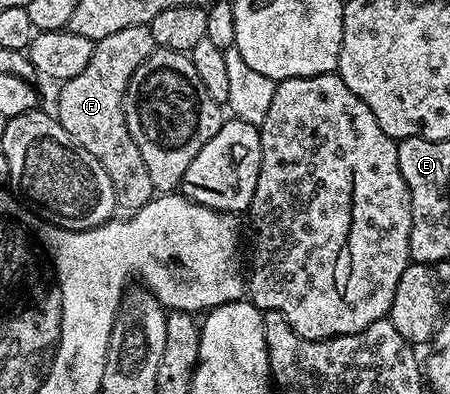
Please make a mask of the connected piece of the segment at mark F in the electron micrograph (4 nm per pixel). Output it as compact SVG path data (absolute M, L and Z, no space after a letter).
M149 25L124 27L124 31L116 31L116 35L95 41L88 67L84 67L80 75L61 82L59 88L62 90L58 93L58 122L81 149L100 159L100 167L104 167L108 179L112 179L114 204L119 210L126 209L122 211L144 207L156 196L140 147L136 147L128 131L125 107L126 88L136 67L154 54L155 48Z

